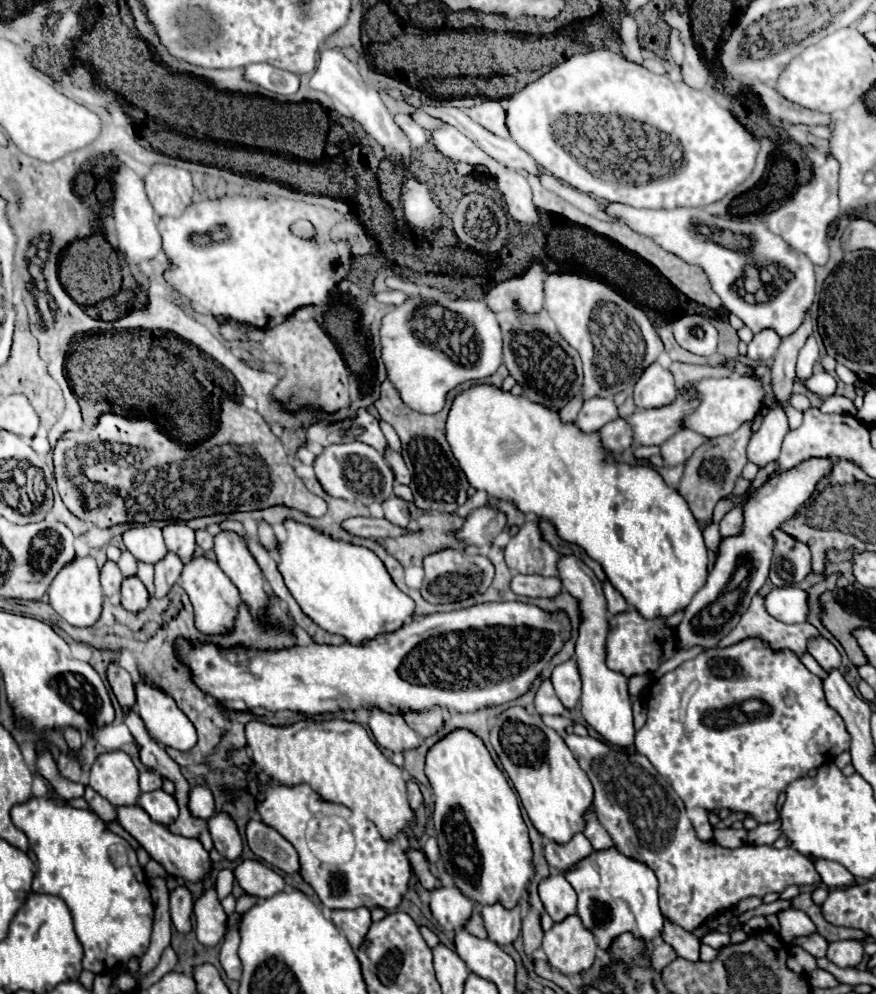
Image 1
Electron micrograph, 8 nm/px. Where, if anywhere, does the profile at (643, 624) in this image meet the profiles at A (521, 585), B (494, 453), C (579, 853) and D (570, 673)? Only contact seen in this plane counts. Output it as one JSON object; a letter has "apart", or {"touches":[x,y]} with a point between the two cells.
{"A":"apart","B":{"touches":[643,616]},"C":"apart","D":"apart"}

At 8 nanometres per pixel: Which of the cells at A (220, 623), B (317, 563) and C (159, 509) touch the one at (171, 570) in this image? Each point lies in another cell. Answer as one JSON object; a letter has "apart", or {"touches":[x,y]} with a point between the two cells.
{"A":{"touches":[181,573]},"B":"apart","C":"apart"}

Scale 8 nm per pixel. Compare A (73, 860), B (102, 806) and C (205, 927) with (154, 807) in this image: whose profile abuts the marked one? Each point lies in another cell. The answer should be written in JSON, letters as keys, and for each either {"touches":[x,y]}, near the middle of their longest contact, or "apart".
{"A":"apart","B":"apart","C":"apart"}

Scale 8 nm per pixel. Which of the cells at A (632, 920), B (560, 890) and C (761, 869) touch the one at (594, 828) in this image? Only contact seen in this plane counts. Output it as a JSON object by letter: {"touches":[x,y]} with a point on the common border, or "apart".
{"A":{"touches":[604,850]},"B":"apart","C":{"touches":[603,827]}}

